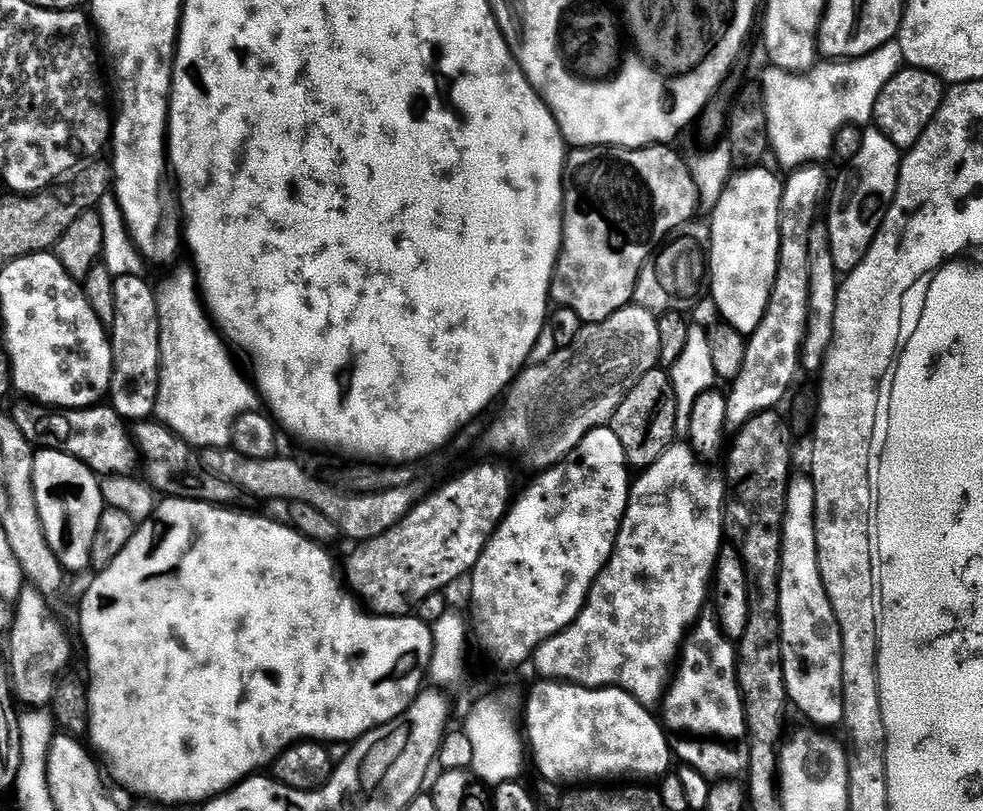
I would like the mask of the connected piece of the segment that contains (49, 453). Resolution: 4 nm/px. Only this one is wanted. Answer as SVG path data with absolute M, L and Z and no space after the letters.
M45 448L33 455L32 485L46 542L65 573L87 569L92 563L90 550L94 546L94 534L98 534L98 522L106 507L97 473L70 454Z

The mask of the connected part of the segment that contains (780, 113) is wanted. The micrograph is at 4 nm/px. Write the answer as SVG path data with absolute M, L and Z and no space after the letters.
M896 42L879 46L862 57L817 63L803 74L765 67L758 91L768 119L771 155L776 155L777 162L787 170L827 161L835 135L843 127L873 123L879 94L904 67L904 55Z

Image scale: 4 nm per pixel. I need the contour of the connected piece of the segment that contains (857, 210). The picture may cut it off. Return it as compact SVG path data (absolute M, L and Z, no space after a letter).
M872 126L863 133L858 154L854 155L847 167L839 169L840 177L831 181L830 195L826 200L826 221L830 254L833 255L837 273L854 271L862 258L866 258L878 230L884 225L884 216L898 190L901 159L901 149L886 134Z

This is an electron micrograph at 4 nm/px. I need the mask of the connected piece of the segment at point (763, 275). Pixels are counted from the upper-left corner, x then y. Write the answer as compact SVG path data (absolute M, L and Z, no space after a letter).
M757 166L739 171L736 177L733 175L714 200L716 209L712 212L712 229L706 240L710 284L712 280L710 296L717 304L719 319L745 338L758 330L774 290L780 257L780 199L783 193L783 181L777 180L764 166Z

